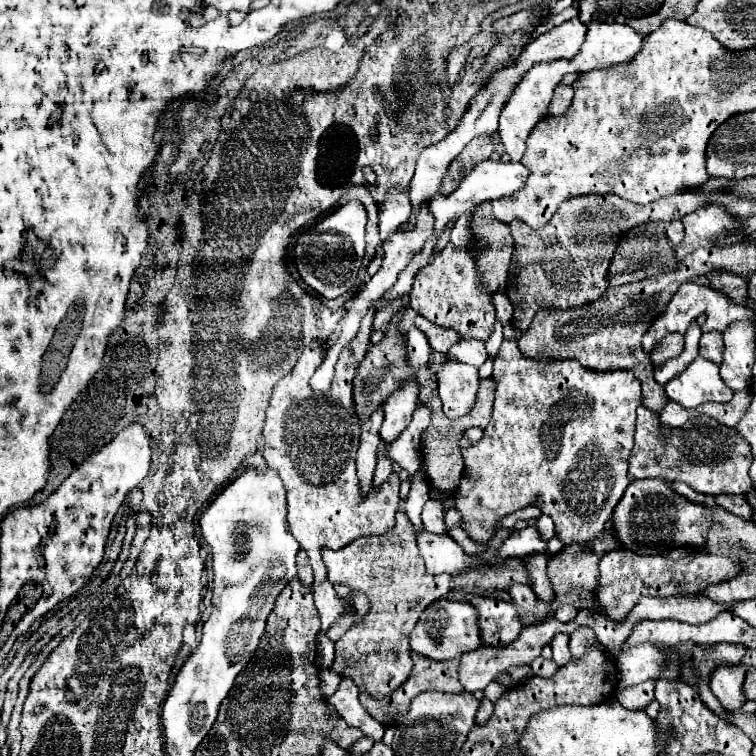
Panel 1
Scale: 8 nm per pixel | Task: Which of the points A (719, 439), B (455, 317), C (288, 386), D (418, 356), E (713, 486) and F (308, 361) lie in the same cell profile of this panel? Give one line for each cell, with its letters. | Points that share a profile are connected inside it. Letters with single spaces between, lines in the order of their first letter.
A E
B
C F
D

